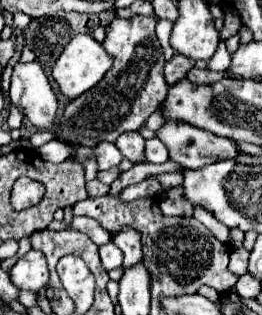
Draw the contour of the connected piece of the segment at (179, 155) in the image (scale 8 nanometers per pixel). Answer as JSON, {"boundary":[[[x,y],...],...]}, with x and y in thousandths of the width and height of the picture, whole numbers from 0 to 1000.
{"boundary":[[[634,384],[595,416],[595,435],[641,467],[649,505],[687,517],[702,537],[763,537],[779,524],[916,492],[901,448],[824,435],[718,390]]]}

